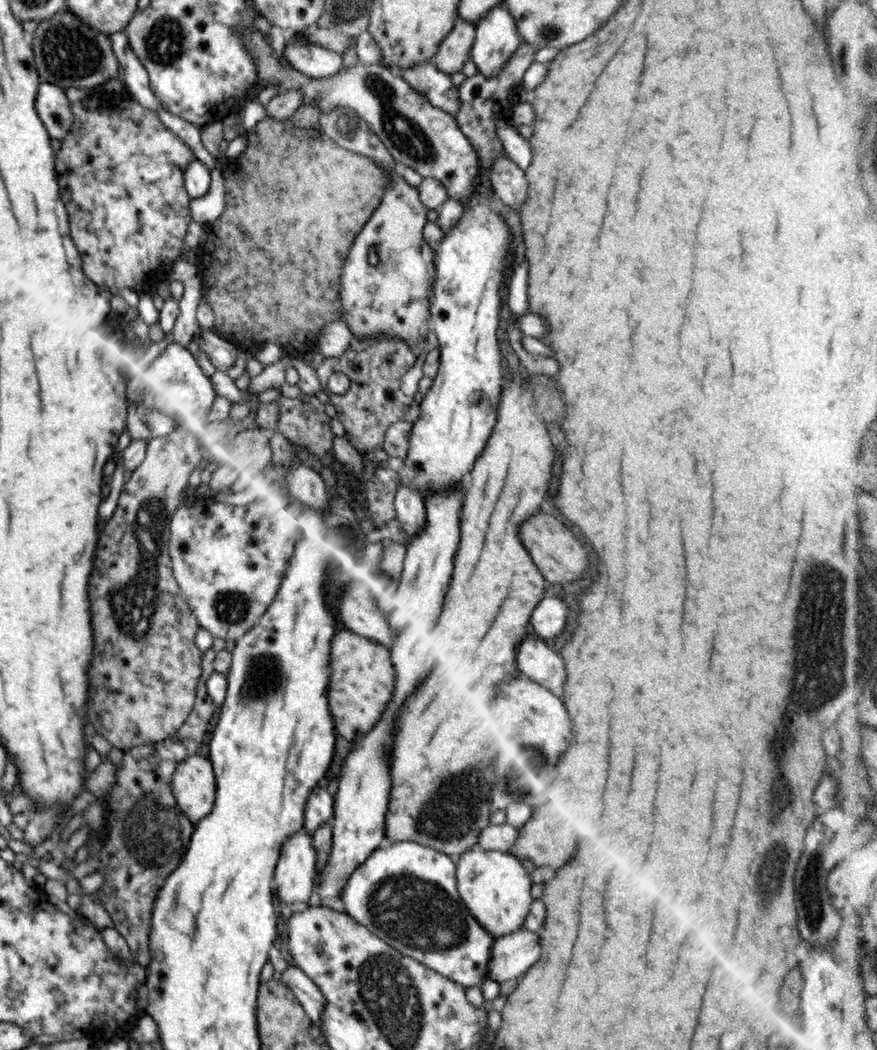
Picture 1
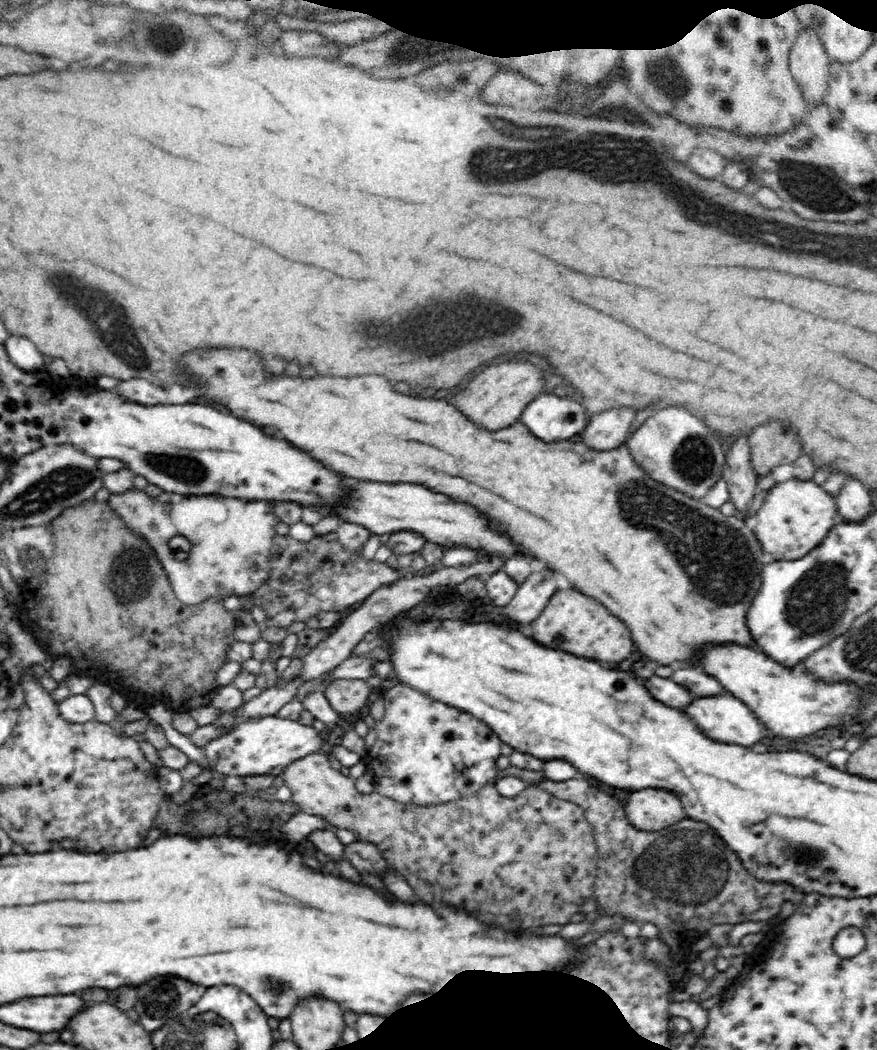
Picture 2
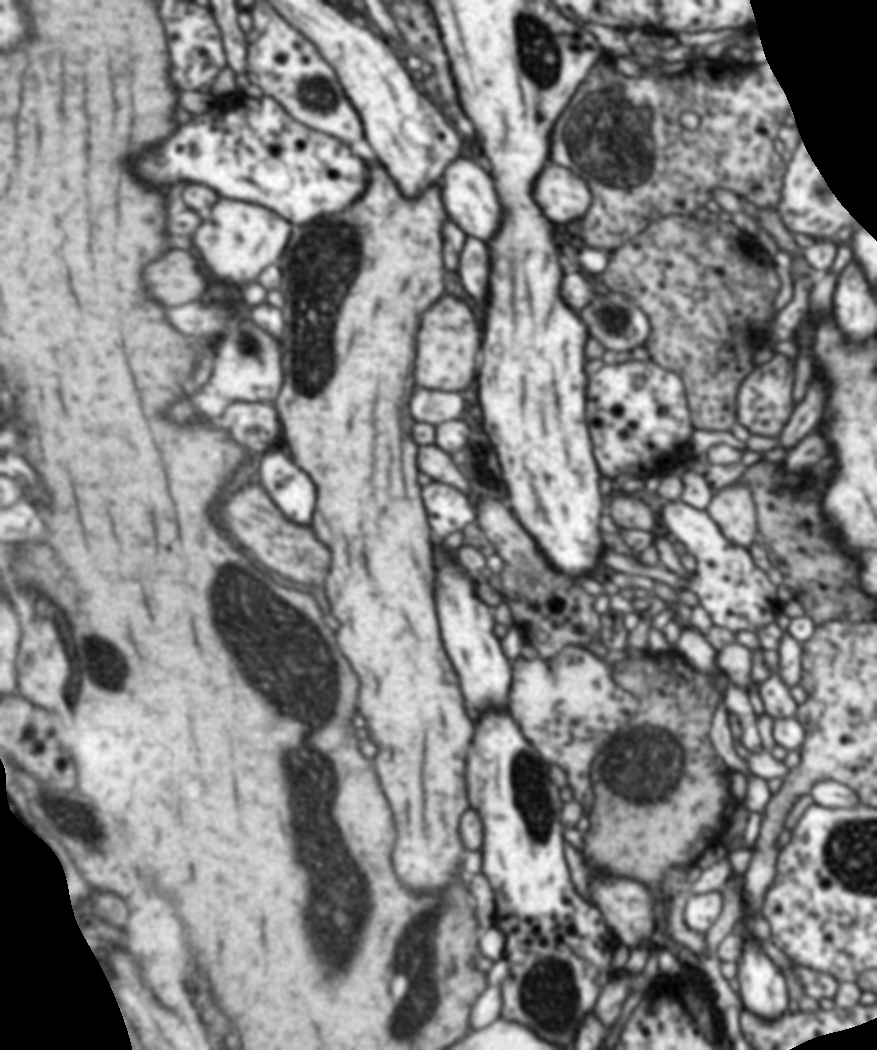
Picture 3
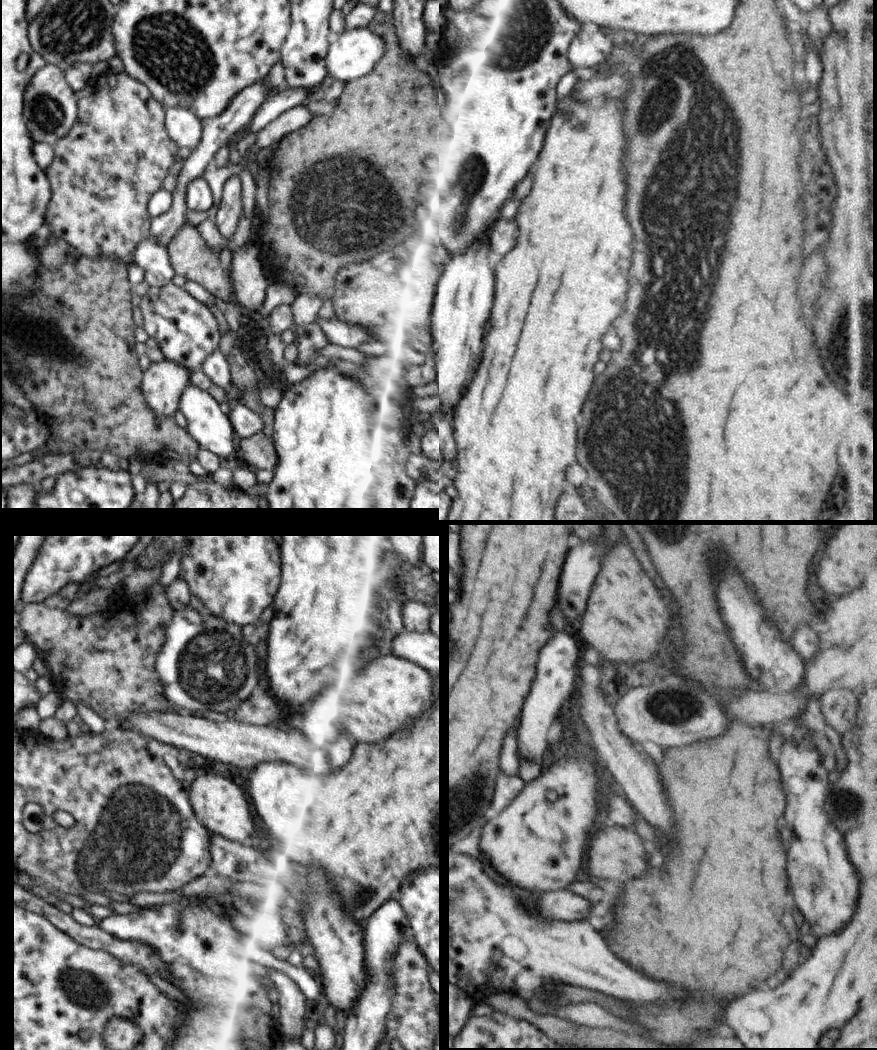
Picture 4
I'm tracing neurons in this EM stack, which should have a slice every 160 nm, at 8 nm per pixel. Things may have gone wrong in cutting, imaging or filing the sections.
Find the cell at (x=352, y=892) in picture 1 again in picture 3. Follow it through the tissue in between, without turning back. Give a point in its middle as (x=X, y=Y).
(x=251, y=149)

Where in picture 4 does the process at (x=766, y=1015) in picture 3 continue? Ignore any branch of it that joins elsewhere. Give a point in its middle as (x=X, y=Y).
(x=303, y=58)

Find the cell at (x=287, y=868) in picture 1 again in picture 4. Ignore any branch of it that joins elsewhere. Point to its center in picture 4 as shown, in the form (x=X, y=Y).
(x=288, y=804)

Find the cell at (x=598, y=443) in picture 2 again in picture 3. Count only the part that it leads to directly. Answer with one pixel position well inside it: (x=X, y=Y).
(x=255, y=425)

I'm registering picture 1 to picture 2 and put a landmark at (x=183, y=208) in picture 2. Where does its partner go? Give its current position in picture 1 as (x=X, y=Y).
(x=709, y=220)

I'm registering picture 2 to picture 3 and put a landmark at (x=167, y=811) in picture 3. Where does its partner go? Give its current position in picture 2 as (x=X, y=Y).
(x=334, y=144)

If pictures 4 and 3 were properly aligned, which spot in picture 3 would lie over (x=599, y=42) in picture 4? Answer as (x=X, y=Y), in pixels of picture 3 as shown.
(x=469, y=1022)

